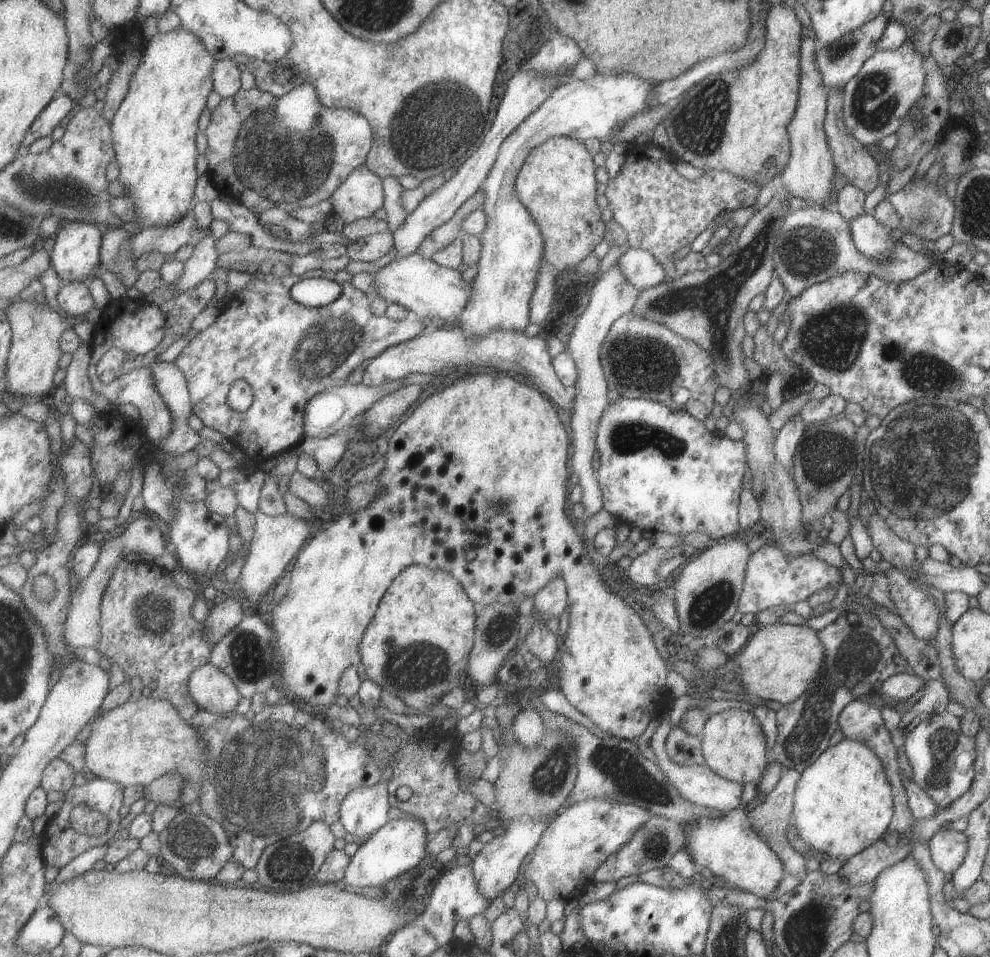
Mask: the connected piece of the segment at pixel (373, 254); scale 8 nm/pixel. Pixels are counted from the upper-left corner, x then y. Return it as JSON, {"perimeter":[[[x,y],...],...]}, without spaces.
{"perimeter":[[[391,230],[377,232],[365,236],[355,241],[350,241],[347,245],[347,255],[353,261],[375,262],[389,254],[395,246],[395,234]]]}

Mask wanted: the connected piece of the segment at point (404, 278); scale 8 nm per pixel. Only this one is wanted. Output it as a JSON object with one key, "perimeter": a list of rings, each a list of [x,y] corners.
{"perimeter":[[[421,252],[403,258],[395,257],[372,275],[373,288],[379,297],[389,304],[401,304],[412,313],[412,316],[424,320],[440,317],[445,322],[453,324],[455,319],[462,317],[473,295],[473,284],[465,282],[459,270],[440,266],[432,258],[425,258]]]}

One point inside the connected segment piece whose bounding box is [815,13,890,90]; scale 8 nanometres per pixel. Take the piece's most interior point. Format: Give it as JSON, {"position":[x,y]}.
{"position":[838,62]}

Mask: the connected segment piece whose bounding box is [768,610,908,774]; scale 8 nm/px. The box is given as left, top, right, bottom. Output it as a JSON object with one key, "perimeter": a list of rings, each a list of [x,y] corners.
{"perimeter":[[[869,610],[861,614],[843,612],[834,622],[821,628],[817,638],[823,646],[819,675],[809,682],[809,688],[795,702],[783,704],[774,712],[777,738],[768,757],[781,766],[781,774],[789,770],[801,773],[810,766],[828,748],[829,738],[837,729],[838,716],[845,704],[878,694],[883,680],[905,672],[908,666],[885,626]]]}

